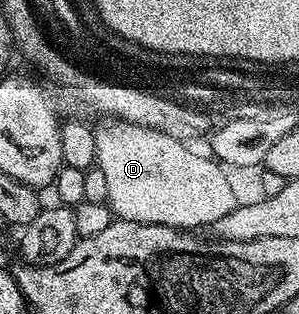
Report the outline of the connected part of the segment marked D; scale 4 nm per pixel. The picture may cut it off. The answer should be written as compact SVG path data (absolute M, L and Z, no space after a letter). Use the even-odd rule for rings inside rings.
M116 119L109 124L112 125L95 129L95 163L105 174L109 187L107 204L118 220L195 231L198 225L214 226L217 219L235 209L228 170L220 162L194 153L184 142L161 131Z

